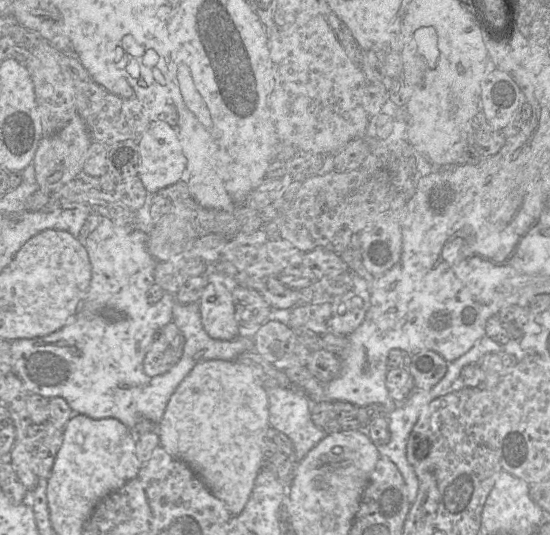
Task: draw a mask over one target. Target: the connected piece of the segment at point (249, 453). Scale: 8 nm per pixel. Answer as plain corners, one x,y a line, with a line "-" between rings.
208,360
197,363
183,379
171,396
161,421
156,426
160,445
167,453
184,462
204,482
206,487
217,497
233,515
239,515
244,509
254,487
255,479
263,468
263,443
271,426
269,424
269,401
266,388
254,376
251,367
235,360

